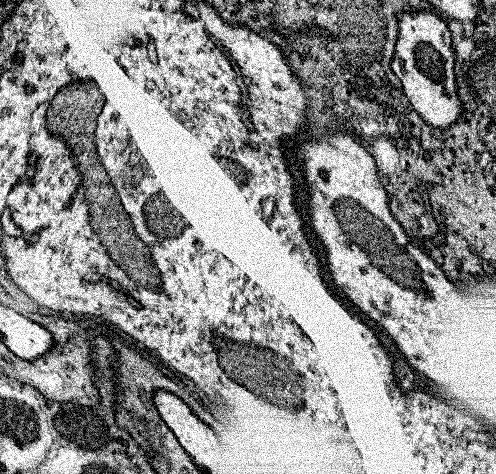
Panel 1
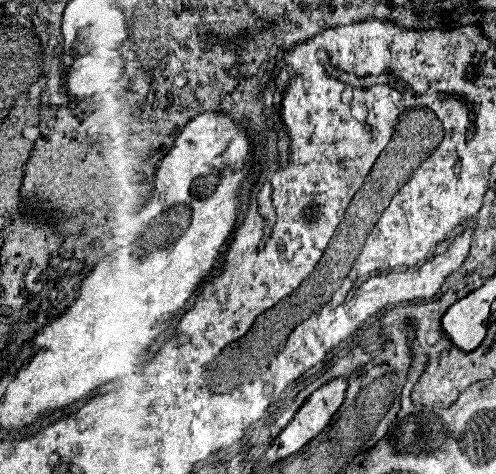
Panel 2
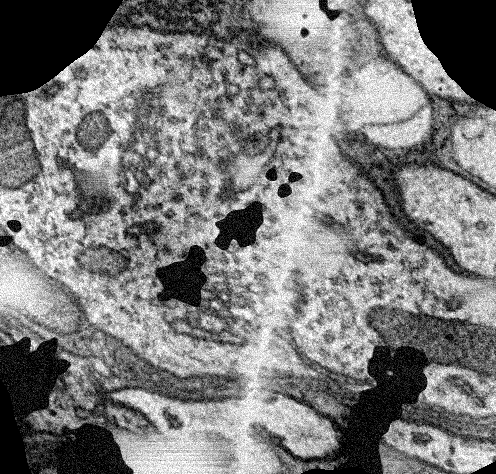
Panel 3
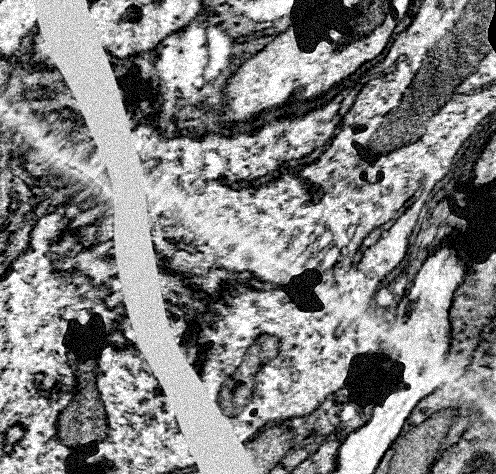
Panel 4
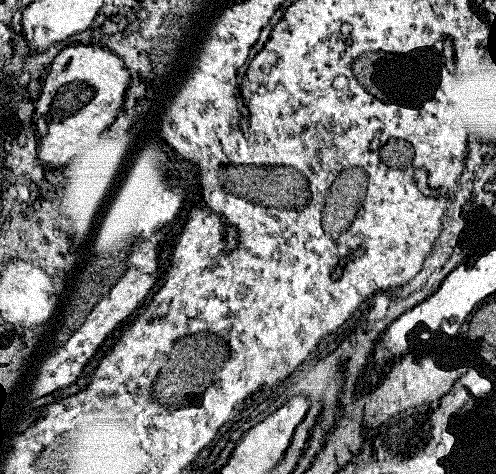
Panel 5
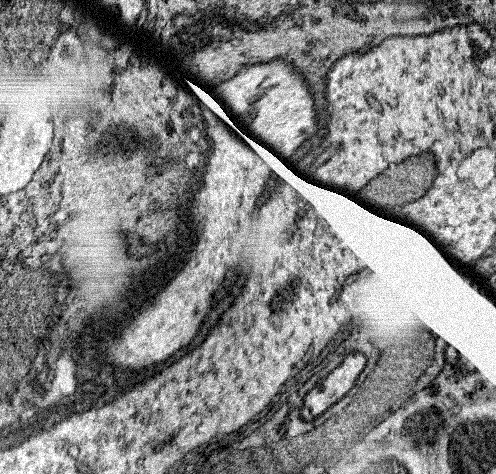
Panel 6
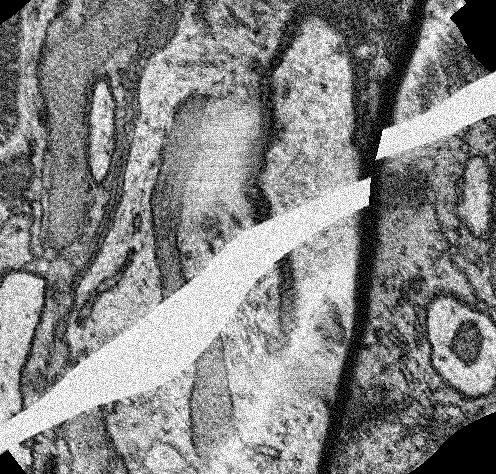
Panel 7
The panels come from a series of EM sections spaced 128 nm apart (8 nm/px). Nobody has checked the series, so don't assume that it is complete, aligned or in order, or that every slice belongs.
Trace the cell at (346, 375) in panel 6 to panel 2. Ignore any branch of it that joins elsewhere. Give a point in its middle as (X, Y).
(311, 418)

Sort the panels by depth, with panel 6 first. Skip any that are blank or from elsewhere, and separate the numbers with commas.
6, 7, 2, 1, 5, 4, 3

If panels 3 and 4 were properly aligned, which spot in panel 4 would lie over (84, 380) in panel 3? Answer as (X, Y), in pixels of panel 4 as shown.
(356, 434)

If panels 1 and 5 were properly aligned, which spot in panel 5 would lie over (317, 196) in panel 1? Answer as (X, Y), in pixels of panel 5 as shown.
(195, 207)

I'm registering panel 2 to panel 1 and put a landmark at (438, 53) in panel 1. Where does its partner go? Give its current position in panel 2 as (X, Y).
(67, 47)

